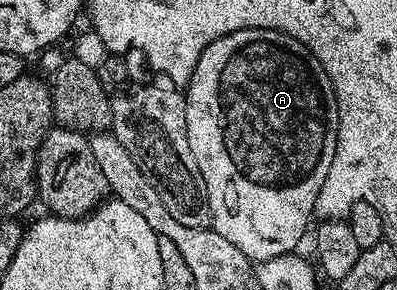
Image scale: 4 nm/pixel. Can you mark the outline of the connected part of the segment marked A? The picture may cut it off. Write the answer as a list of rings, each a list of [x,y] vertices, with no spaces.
[[[244,28],[240,32],[232,32],[228,36],[220,36],[212,40],[200,52],[200,60],[196,60],[196,68],[190,77],[189,86],[185,87],[186,131],[188,132],[188,148],[192,148],[192,156],[196,156],[196,164],[200,168],[202,180],[208,184],[208,204],[212,229],[220,232],[224,240],[236,244],[240,252],[249,258],[251,263],[267,262],[276,256],[293,254],[299,249],[306,229],[311,229],[310,217],[314,214],[314,205],[318,202],[322,190],[327,189],[326,177],[328,168],[332,168],[332,156],[336,156],[336,136],[338,135],[338,101],[332,88],[332,80],[328,72],[316,60],[316,56],[307,46],[300,44],[292,36],[279,30],[268,28]]]

